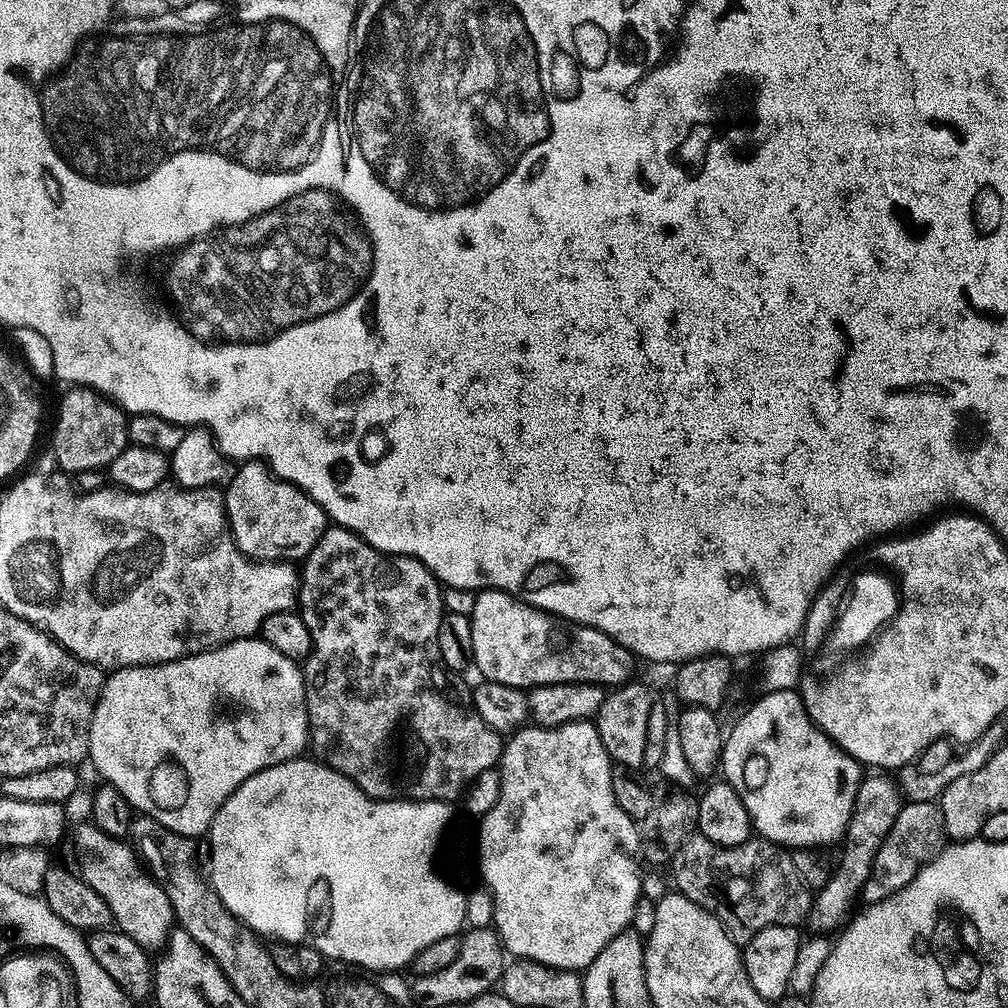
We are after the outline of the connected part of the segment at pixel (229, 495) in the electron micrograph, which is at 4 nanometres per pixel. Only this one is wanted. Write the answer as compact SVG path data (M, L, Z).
M258 460L241 463L223 489L228 528L238 550L253 562L300 562L329 527L328 515L297 484L278 479Z

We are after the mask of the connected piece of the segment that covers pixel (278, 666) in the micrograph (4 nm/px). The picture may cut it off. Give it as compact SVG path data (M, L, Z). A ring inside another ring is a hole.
M231 640L218 648L181 658L180 668L176 668L180 688L176 688L176 700L172 700L172 720L176 720L176 724L164 724L164 712L156 712L156 724L148 724L148 712L144 712L144 704L148 704L148 700L144 700L144 692L148 692L148 688L144 688L144 676L168 676L168 667L160 664L160 672L156 672L156 664L136 668L136 684L132 684L132 668L113 671L110 678L105 679L88 731L88 760L107 783L127 798L137 813L154 818L179 836L203 837L222 802L226 802L246 778L275 764L295 760L303 748L309 747L310 725L301 665L286 658L286 654L278 654L265 640ZM116 692L124 692L120 704L112 700ZM136 696L140 696L140 712L136 712Z

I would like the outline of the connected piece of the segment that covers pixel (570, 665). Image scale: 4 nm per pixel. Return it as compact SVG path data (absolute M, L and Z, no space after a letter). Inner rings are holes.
M496 588L475 593L473 600L471 663L484 680L531 690L543 684L620 686L631 677L632 653L588 624L565 622Z

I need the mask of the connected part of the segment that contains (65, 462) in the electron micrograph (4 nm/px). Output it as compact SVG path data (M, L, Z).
M72 386L60 400L56 429L52 432L52 452L68 472L79 474L95 468L104 470L122 450L129 447L128 421L123 408L91 388Z

